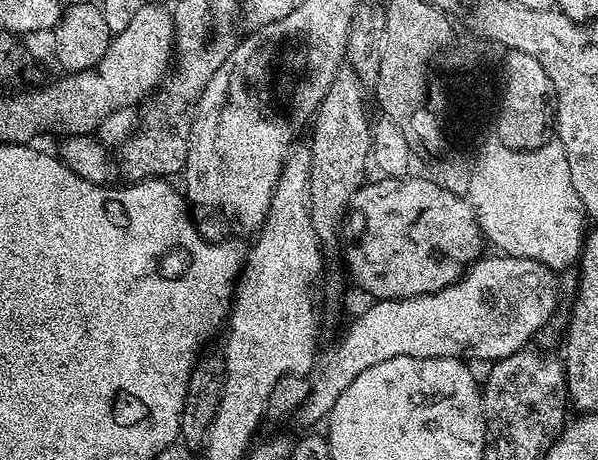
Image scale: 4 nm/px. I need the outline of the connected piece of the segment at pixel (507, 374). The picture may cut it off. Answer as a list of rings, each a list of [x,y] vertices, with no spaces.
[[[524,348],[517,353],[494,361],[490,365],[491,370],[486,380],[483,380],[481,388],[483,392],[483,410],[489,410],[491,430],[499,432],[499,424],[501,426],[509,424],[511,408],[515,404],[521,404],[521,400],[527,396],[535,402],[541,402],[541,406],[537,406],[535,410],[537,410],[537,414],[541,414],[539,418],[543,420],[543,428],[547,428],[547,432],[559,436],[567,420],[565,410],[569,408],[564,363],[559,358],[556,359],[549,354],[531,349]]]

